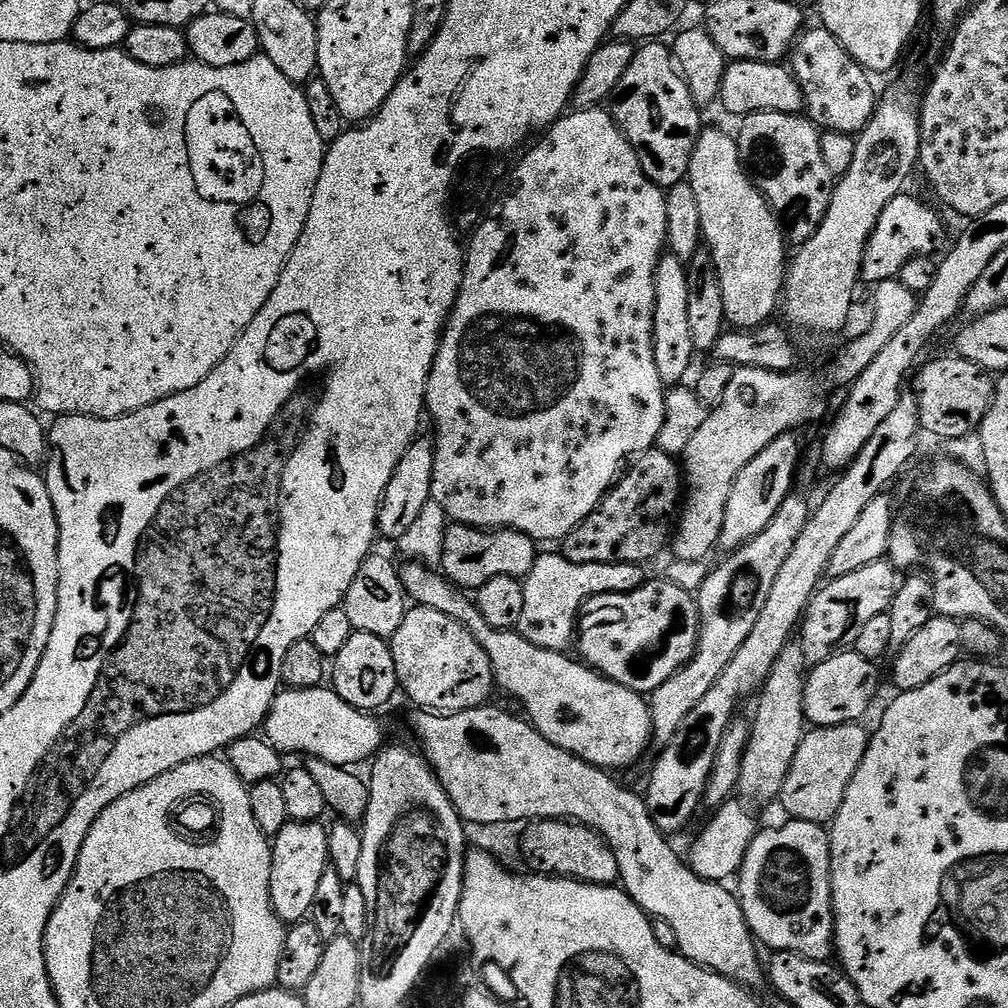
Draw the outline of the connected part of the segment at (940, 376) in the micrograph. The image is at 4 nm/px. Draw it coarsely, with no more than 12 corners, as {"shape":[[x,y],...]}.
{"shape":[[955,354],[915,373],[921,429],[973,435],[993,377]]}

